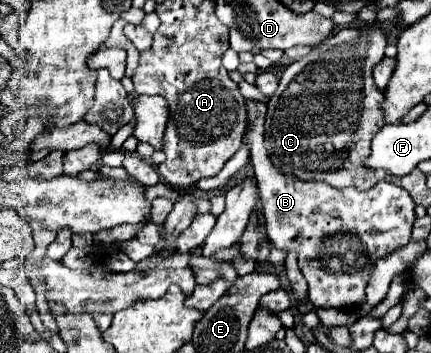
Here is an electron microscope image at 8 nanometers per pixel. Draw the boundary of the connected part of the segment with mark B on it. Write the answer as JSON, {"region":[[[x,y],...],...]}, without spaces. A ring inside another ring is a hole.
{"region":[[[257,101],[257,111],[259,115],[249,121],[249,127],[245,131],[245,143],[249,147],[249,157],[251,157],[251,165],[255,171],[255,177],[259,181],[259,195],[261,195],[261,207],[265,213],[265,221],[267,221],[267,235],[271,237],[271,243],[277,249],[285,249],[285,251],[297,251],[299,255],[299,267],[303,277],[309,283],[309,301],[313,303],[315,309],[347,309],[347,307],[359,307],[365,301],[365,287],[371,275],[371,269],[375,265],[375,261],[379,257],[385,257],[387,253],[393,253],[397,247],[403,247],[409,243],[411,239],[411,227],[415,221],[415,203],[411,199],[411,195],[405,189],[399,189],[393,183],[385,183],[383,185],[375,185],[375,189],[371,191],[357,191],[355,187],[346,187],[337,189],[327,185],[325,182],[319,181],[301,181],[293,175],[285,175],[281,173],[269,159],[269,153],[265,149],[265,111],[267,105],[263,101]],[[329,233],[337,233],[337,235],[355,235],[359,241],[355,241],[355,237],[335,237],[335,241],[327,241],[327,257],[325,255],[325,245],[317,243],[317,237],[325,237]]]}

